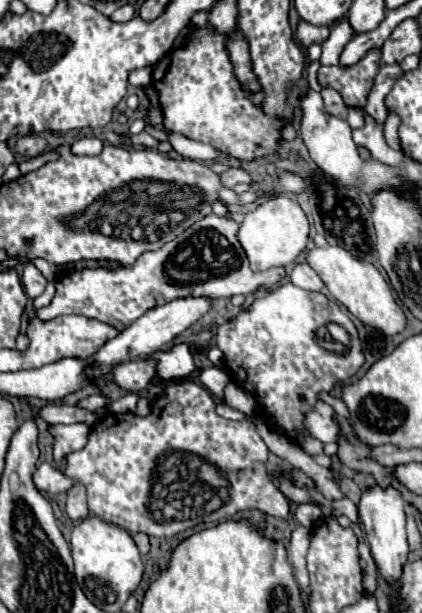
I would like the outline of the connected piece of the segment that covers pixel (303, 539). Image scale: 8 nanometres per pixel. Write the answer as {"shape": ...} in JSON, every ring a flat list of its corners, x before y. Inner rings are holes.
{"shape":[[297,526,291,532,291,542,289,542,289,562,293,566,295,578,301,586,301,590,305,594,309,594,309,576,307,576,307,568,305,568,305,556,309,550,309,540,311,540,311,530]]}

